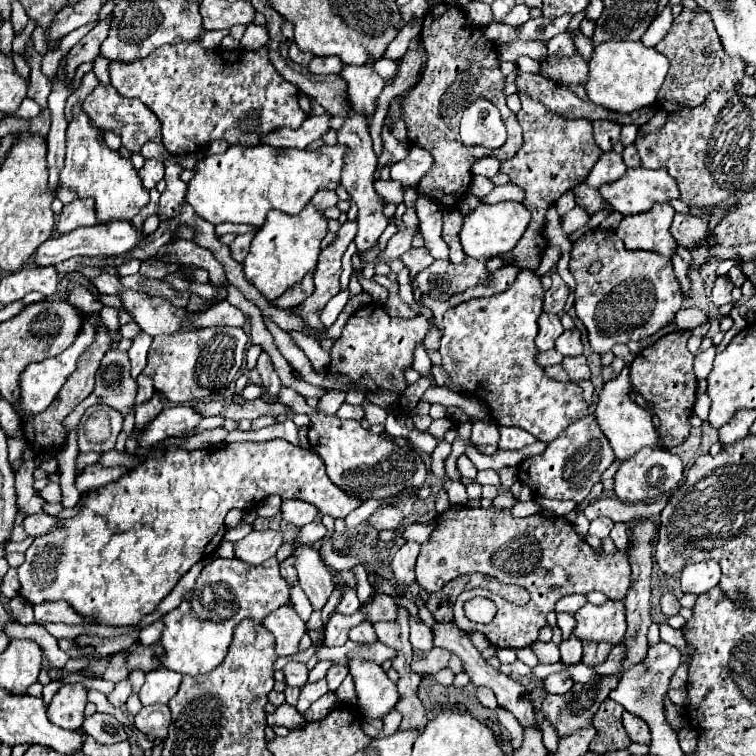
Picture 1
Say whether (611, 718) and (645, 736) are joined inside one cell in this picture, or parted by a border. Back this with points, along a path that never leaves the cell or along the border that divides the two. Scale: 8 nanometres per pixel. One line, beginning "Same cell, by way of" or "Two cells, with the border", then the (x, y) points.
Two cells, with the border (626, 710), (623, 711), (622, 722), (625, 726), (627, 735), (630, 737), (630, 740), (632, 742)

